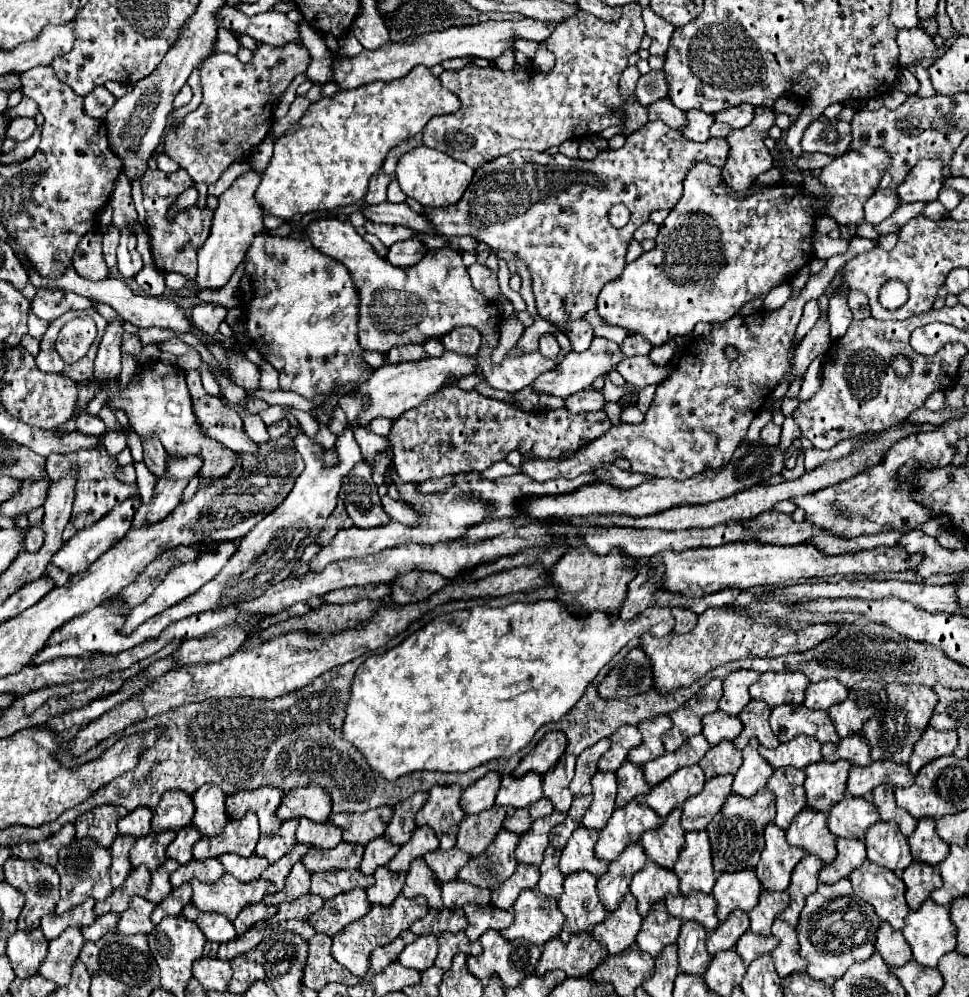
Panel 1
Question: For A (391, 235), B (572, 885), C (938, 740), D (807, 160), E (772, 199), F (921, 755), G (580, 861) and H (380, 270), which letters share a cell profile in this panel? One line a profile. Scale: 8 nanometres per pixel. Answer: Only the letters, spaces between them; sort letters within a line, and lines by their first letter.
A
B
C F
D
E
G
H

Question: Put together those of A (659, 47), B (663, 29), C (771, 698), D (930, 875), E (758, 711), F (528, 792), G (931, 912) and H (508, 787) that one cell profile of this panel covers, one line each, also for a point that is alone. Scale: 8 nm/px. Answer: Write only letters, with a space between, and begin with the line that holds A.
A B
C
D
E
F H
G

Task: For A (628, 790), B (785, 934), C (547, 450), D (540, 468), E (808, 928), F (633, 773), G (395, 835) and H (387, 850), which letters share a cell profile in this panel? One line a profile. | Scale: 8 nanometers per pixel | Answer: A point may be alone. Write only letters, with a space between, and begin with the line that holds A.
A F
B
C
D
E
G
H

